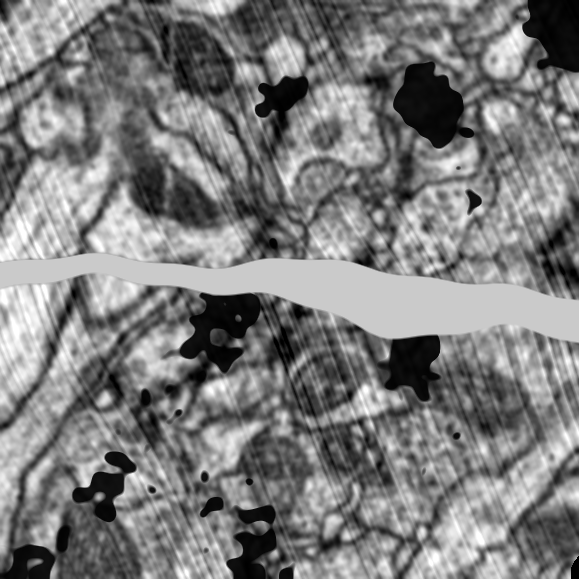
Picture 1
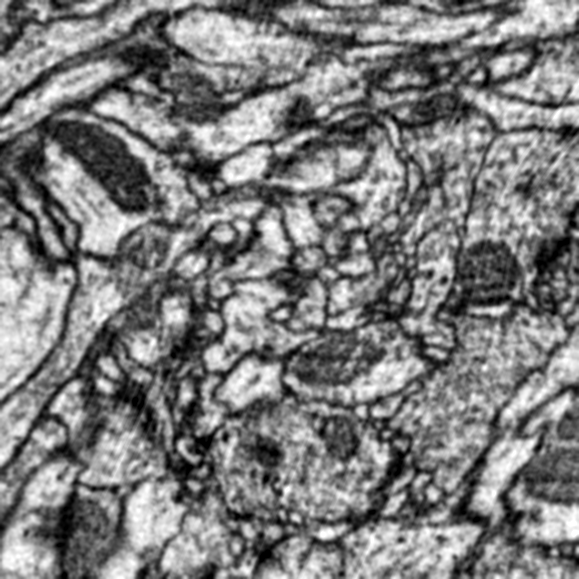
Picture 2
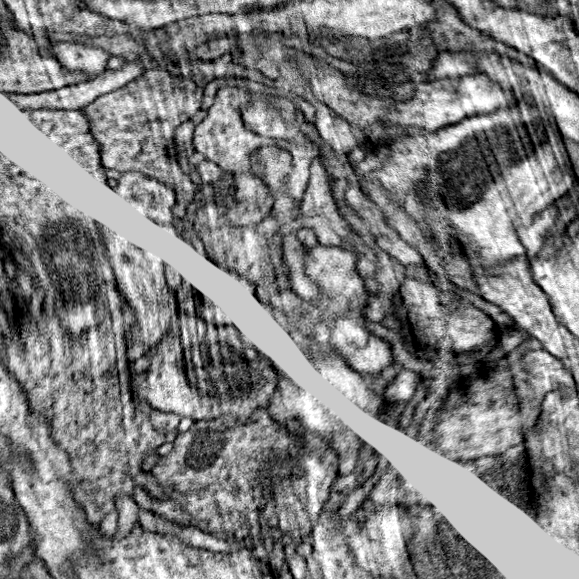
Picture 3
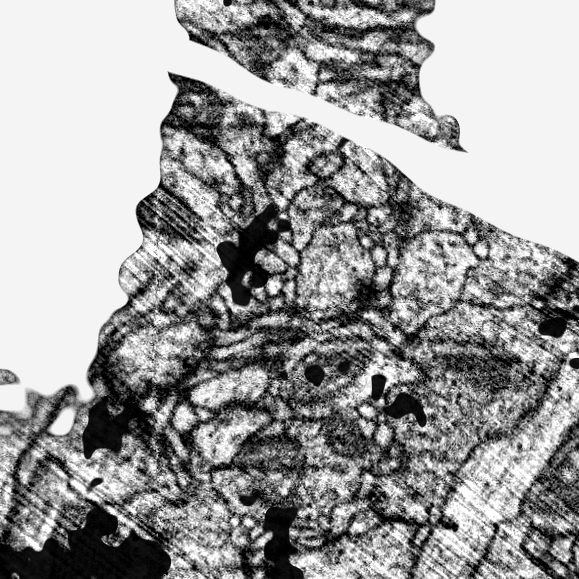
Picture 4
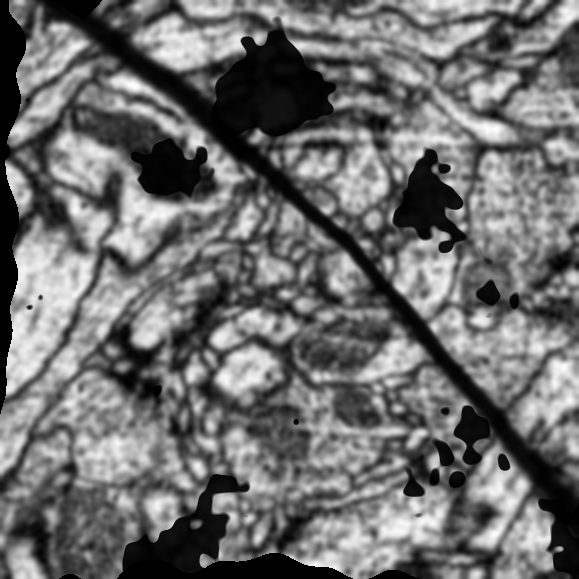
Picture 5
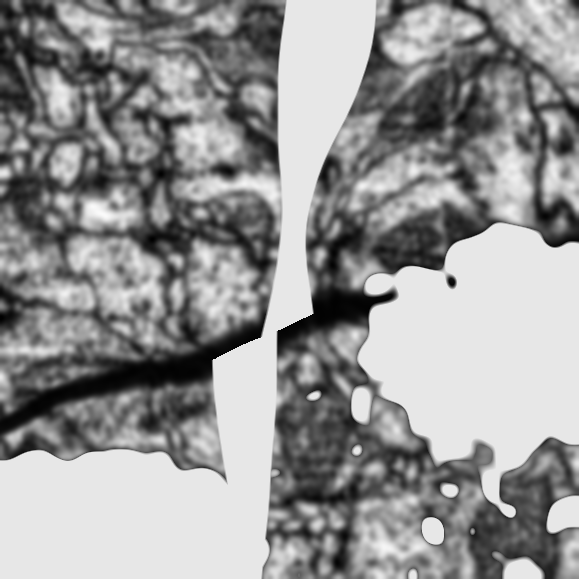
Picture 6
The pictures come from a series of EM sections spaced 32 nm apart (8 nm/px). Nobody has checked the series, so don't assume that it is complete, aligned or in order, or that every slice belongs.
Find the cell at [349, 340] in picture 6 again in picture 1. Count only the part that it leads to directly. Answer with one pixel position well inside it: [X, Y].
[244, 390]

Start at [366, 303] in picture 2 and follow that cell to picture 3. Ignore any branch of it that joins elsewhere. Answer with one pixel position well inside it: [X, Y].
[226, 246]

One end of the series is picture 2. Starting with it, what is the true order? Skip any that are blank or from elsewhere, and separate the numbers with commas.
2, 3, 5, 4, 1, 6

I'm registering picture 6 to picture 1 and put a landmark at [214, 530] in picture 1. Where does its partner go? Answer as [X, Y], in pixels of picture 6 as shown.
[384, 498]

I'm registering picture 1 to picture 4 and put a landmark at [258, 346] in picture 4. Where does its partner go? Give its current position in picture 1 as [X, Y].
[268, 343]

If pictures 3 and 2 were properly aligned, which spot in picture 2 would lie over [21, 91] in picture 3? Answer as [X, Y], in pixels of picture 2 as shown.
[562, 102]

